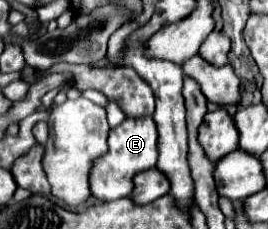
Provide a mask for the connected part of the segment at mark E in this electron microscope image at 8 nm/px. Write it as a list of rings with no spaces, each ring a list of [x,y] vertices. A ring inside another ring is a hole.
[[[127,118],[123,124],[111,130],[109,152],[105,154],[105,158],[99,158],[99,162],[95,162],[95,170],[91,170],[91,194],[103,202],[129,196],[133,190],[133,176],[137,172],[153,168],[157,156],[157,128],[153,118]]]

